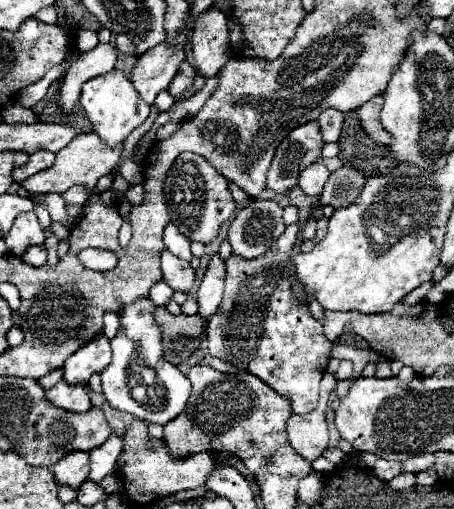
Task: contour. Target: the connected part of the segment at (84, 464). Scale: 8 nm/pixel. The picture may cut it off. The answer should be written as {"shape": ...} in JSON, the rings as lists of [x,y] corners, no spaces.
{"shape":[[[72,451],[72,455],[64,455],[52,473],[60,485],[70,485],[78,489],[90,475],[90,453],[88,451]]]}

